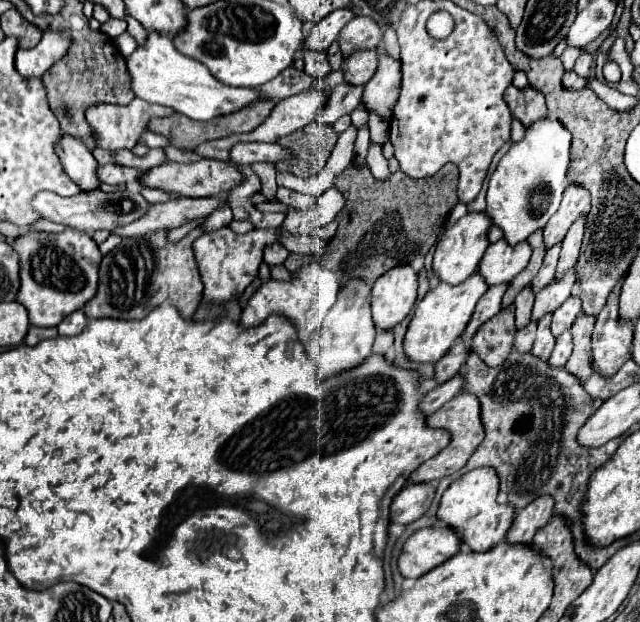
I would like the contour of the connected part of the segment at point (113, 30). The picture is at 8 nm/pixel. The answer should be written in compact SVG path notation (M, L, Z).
M109 18L109 22L101 26L101 32L109 34L109 36L115 40L117 36L121 36L121 34L125 32L125 28L127 28L127 26L125 26L125 22L123 22L123 20L115 20L115 18Z

